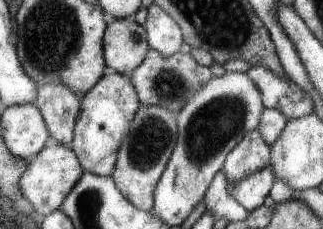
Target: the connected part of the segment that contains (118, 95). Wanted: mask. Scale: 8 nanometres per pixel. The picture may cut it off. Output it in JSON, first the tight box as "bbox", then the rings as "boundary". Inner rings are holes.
{"bbox":[68,71,139,176],"boundary":[[[113,71],[104,73],[94,86],[82,95],[74,123],[73,139],[68,144],[82,172],[94,176],[110,176],[117,159],[119,144],[127,133],[130,119],[139,105],[129,77]]]}

